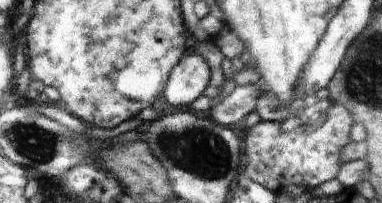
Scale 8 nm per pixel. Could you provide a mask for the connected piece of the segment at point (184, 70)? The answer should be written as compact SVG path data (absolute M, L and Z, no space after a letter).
M191 49L191 53L185 54L172 69L168 88L164 89L165 99L173 107L191 107L191 103L205 91L210 75L205 58Z

